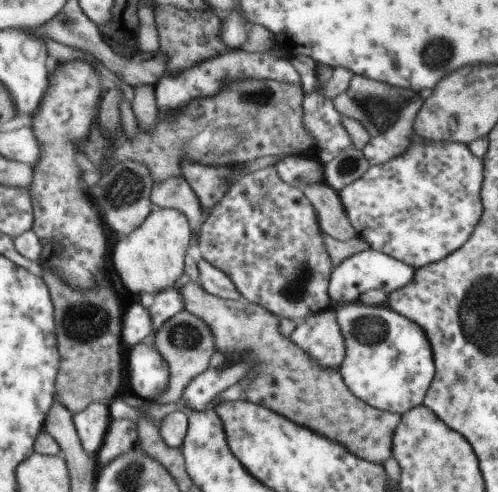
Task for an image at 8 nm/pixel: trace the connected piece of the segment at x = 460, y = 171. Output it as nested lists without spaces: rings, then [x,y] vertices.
[[[411,141],[403,152],[390,158],[387,162],[378,165],[368,165],[368,169],[354,183],[345,185],[344,188],[337,193],[339,194],[339,198],[341,198],[342,206],[345,208],[346,214],[349,216],[349,221],[354,228],[355,234],[359,235],[365,242],[367,242],[373,250],[383,252],[383,254],[387,254],[387,256],[395,258],[395,260],[399,260],[403,262],[403,264],[416,269],[445,258],[447,255],[453,253],[454,250],[457,250],[461,244],[467,240],[467,237],[471,234],[473,228],[475,228],[482,211],[479,198],[482,180],[482,159],[474,155],[462,142]]]

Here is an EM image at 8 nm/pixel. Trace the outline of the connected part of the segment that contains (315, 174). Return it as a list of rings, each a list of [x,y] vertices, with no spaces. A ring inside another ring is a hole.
[[[289,155],[281,157],[274,166],[277,168],[278,177],[284,183],[300,191],[324,180],[322,164],[315,158]]]

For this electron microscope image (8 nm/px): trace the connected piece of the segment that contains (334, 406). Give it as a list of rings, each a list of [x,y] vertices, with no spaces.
[[[189,279],[188,282],[175,290],[178,290],[178,293],[182,296],[183,309],[203,319],[203,322],[206,322],[207,326],[210,327],[215,337],[215,346],[218,347],[223,358],[227,357],[230,364],[241,359],[254,362],[254,366],[248,374],[255,374],[255,376],[244,391],[247,401],[268,408],[270,411],[292,420],[299,426],[317,431],[320,435],[341,443],[357,458],[381,465],[387,457],[392,456],[392,438],[394,430],[401,420],[401,415],[377,410],[375,407],[364,403],[362,399],[358,399],[343,382],[338,368],[322,367],[313,357],[295,346],[290,339],[283,338],[279,334],[277,317],[263,307],[250,303],[243,298],[232,301],[207,294],[198,280]]]

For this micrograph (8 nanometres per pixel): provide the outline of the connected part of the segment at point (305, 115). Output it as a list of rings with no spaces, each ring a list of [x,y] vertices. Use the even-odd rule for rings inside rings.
[[[319,91],[305,93],[302,101],[302,125],[314,136],[318,151],[328,150],[335,156],[351,146],[341,119],[341,115],[333,109],[330,98]]]

